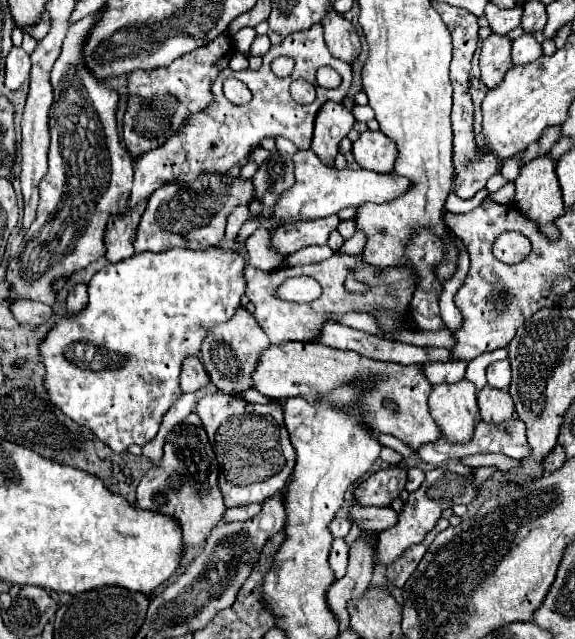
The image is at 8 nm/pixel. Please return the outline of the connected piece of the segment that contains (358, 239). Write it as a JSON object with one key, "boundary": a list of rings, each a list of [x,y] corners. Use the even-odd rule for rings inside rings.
{"boundary":[[[355,232],[349,240],[343,242],[343,246],[341,246],[337,252],[339,252],[339,254],[351,254],[351,256],[355,256],[355,254],[359,254],[359,252],[363,250],[365,240],[367,240],[367,238],[365,238],[361,232]]]}

